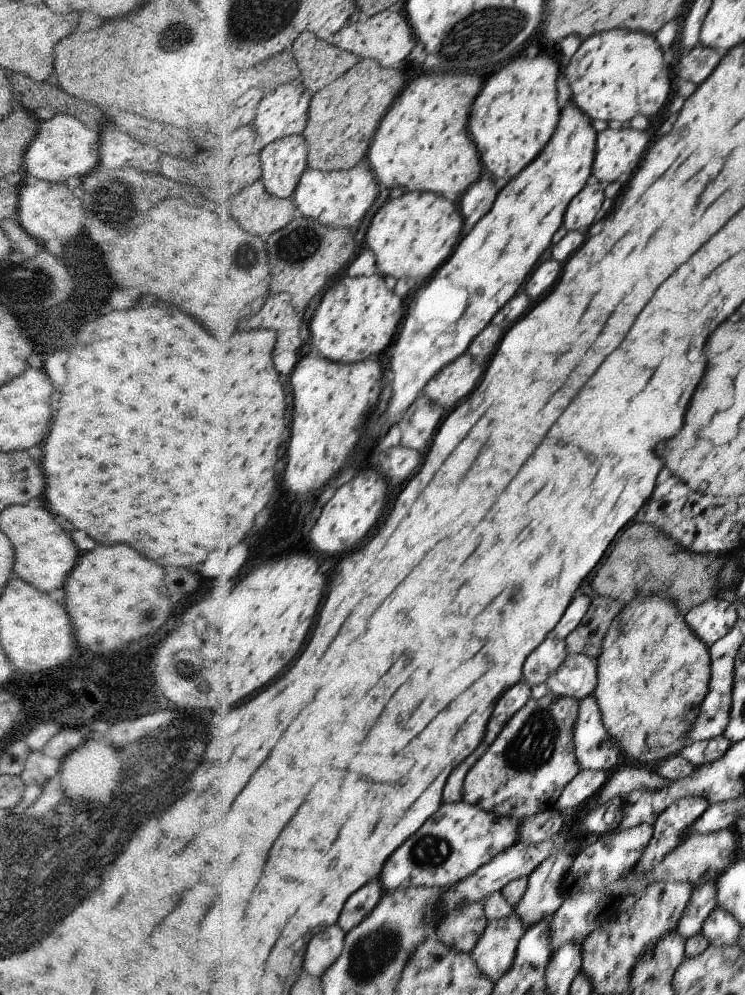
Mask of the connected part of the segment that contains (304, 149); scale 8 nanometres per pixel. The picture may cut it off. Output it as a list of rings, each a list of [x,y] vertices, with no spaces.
[[[292,135],[280,139],[265,147],[262,153],[264,176],[263,180],[274,196],[290,199],[294,198],[298,185],[309,166],[309,141],[305,135]]]

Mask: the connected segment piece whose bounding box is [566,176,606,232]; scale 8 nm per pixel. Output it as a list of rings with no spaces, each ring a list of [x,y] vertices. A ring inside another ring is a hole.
[[[591,176],[588,184],[582,189],[582,194],[578,194],[578,198],[574,198],[574,206],[570,206],[570,214],[566,214],[566,228],[568,230],[588,230],[594,220],[596,214],[602,208],[604,202],[604,188],[606,183],[601,179]]]

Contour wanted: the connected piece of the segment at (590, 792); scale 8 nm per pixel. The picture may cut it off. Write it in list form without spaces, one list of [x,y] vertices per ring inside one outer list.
[[[581,769],[581,772],[565,786],[556,804],[556,810],[561,812],[563,808],[580,806],[582,802],[590,802],[590,800],[596,798],[598,792],[607,783],[612,772],[614,770]]]

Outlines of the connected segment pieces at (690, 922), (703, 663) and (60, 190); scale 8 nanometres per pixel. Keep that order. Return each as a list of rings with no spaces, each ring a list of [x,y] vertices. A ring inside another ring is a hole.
[[[715,881],[707,882],[704,886],[694,888],[690,897],[688,908],[681,917],[676,932],[682,938],[690,938],[703,929],[703,922],[710,913],[717,908]]]
[[[658,594],[636,598],[620,614],[620,620],[609,627],[597,658],[600,672],[597,674],[597,688],[593,695],[600,705],[606,730],[618,742],[621,750],[626,751],[628,758],[638,764],[649,764],[652,768],[690,745],[687,744],[688,732],[696,722],[704,696],[709,691],[709,647],[688,626],[684,612],[672,600]]]
[[[37,181],[34,185],[23,184],[19,190],[18,206],[15,217],[23,229],[40,242],[46,243],[50,239],[58,238],[64,242],[80,234],[89,224],[86,221],[85,210],[82,208],[82,199],[77,191],[71,191],[64,183]]]

